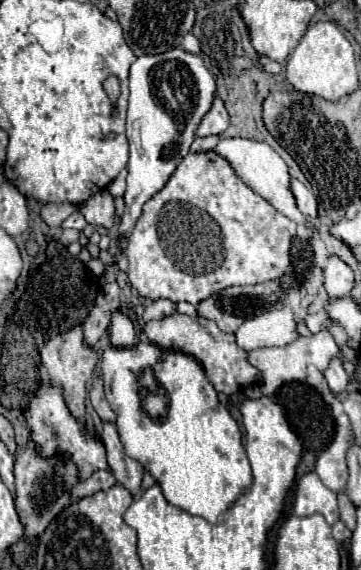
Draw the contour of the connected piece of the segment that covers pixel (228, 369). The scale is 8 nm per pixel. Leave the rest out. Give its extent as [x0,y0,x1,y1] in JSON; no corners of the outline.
[145,313,261,395]

